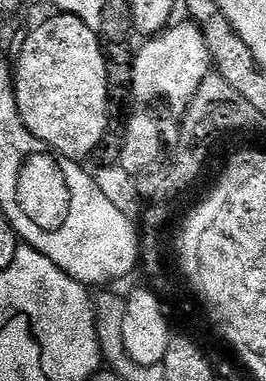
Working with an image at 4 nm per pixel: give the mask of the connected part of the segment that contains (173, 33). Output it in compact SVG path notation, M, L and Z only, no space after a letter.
M183 20L179 26L171 25L161 34L143 42L146 43L133 55L133 97L142 102L158 102L163 98L170 106L186 108L205 78L212 73L208 44L204 44L200 28L189 20Z

